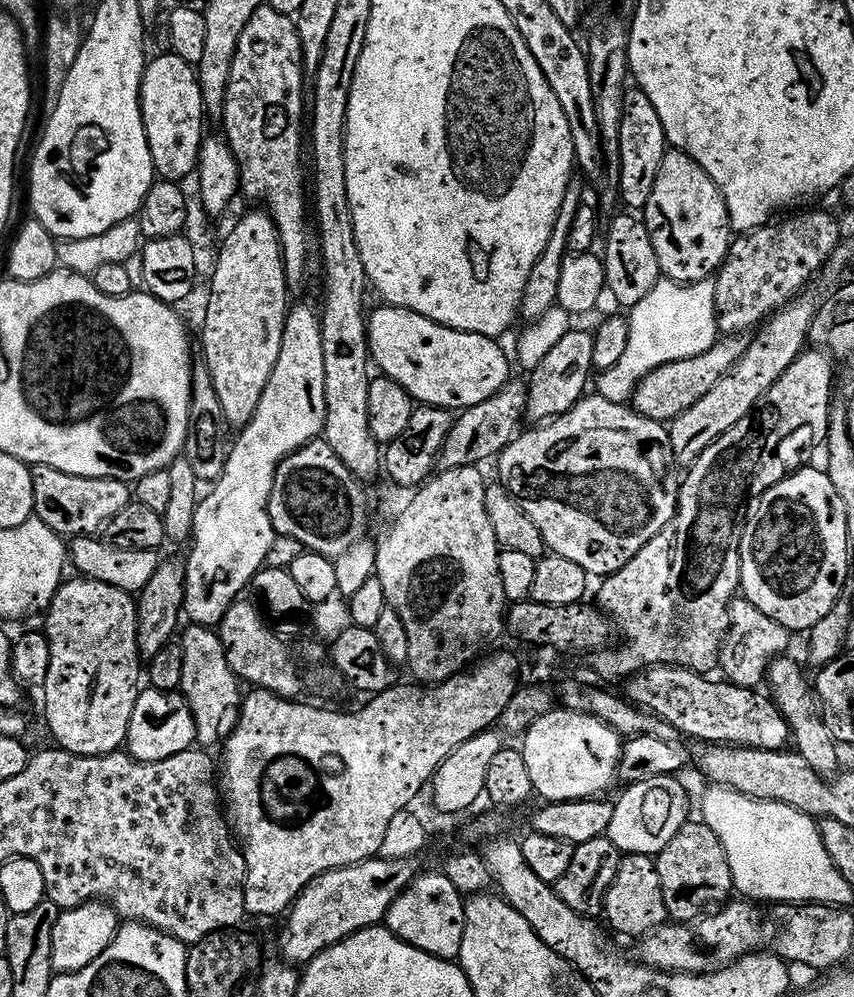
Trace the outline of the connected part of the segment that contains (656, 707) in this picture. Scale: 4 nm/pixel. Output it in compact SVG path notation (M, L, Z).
M653 666L643 673L642 679L644 681L636 688L635 699L647 711L675 728L681 737L692 736L693 741L706 740L709 744L734 744L738 748L761 748L767 752L778 752L789 747L790 729L783 714L776 709L776 705L767 695L759 696L759 691L739 688L731 682L715 684L712 678L705 678L690 668Z

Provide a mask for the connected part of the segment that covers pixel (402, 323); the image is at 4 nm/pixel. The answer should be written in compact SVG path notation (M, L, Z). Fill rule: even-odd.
M380 306L366 321L375 367L377 364L383 375L400 384L421 405L449 410L473 408L503 392L510 383L508 356L491 336L447 328L417 312L391 306Z

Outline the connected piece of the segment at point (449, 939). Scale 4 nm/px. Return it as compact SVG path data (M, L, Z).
M421 874L392 903L386 917L386 926L402 942L437 956L440 960L452 962L462 950L465 903L465 897L456 889L454 882L450 882L448 875Z

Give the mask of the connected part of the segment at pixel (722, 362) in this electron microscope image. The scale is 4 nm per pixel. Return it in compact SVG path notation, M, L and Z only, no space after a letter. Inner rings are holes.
M747 335L727 336L717 340L707 355L694 357L674 363L663 365L651 371L647 377L640 381L635 390L634 406L641 416L661 422L671 422L682 415L695 402L700 401L713 389L723 375L726 374L740 353L747 347Z

